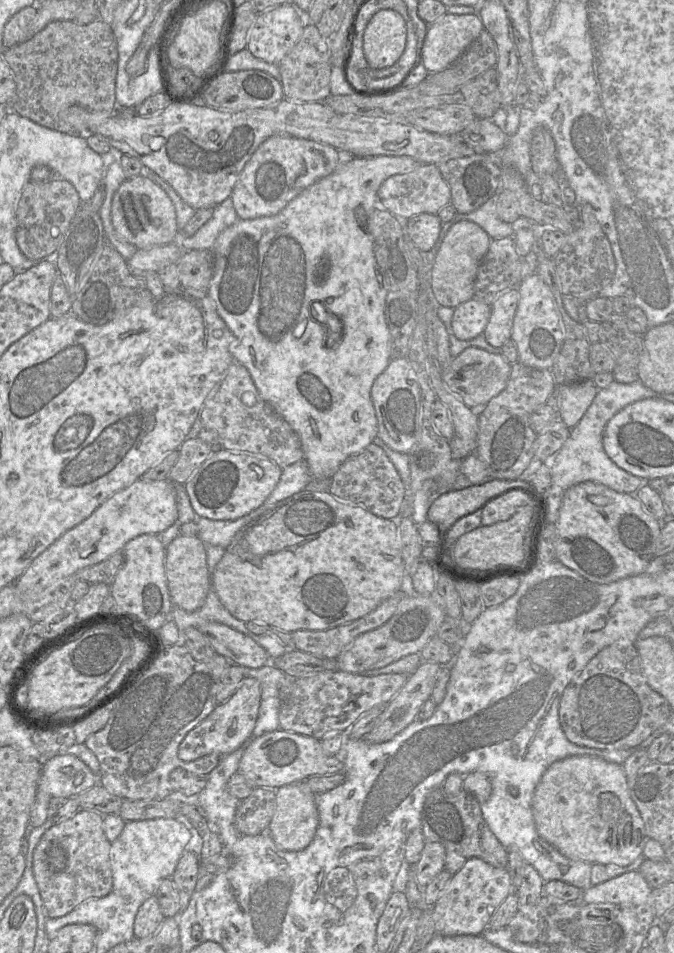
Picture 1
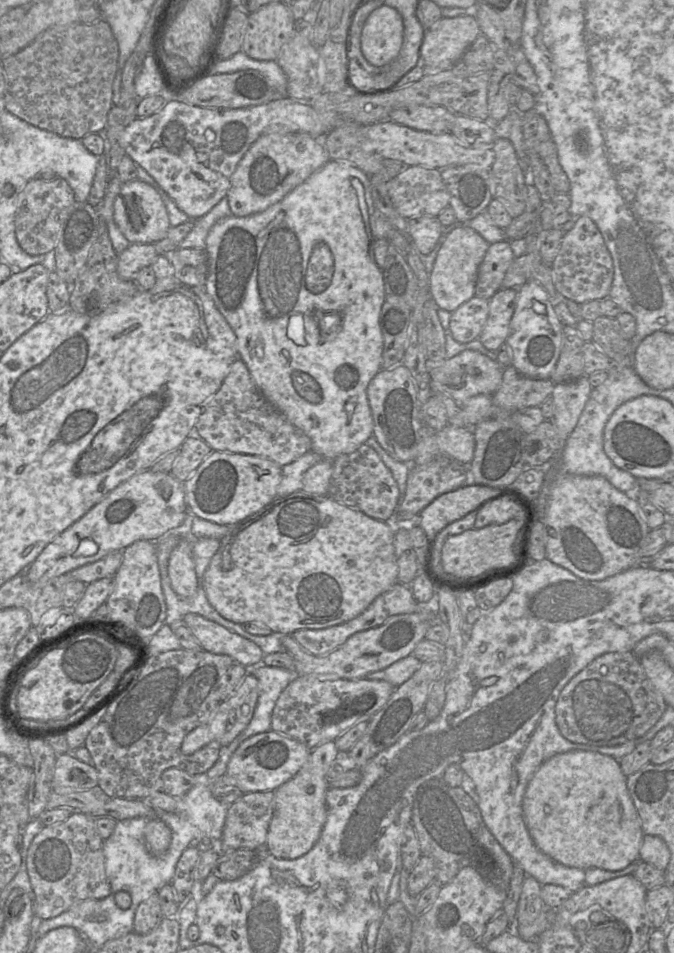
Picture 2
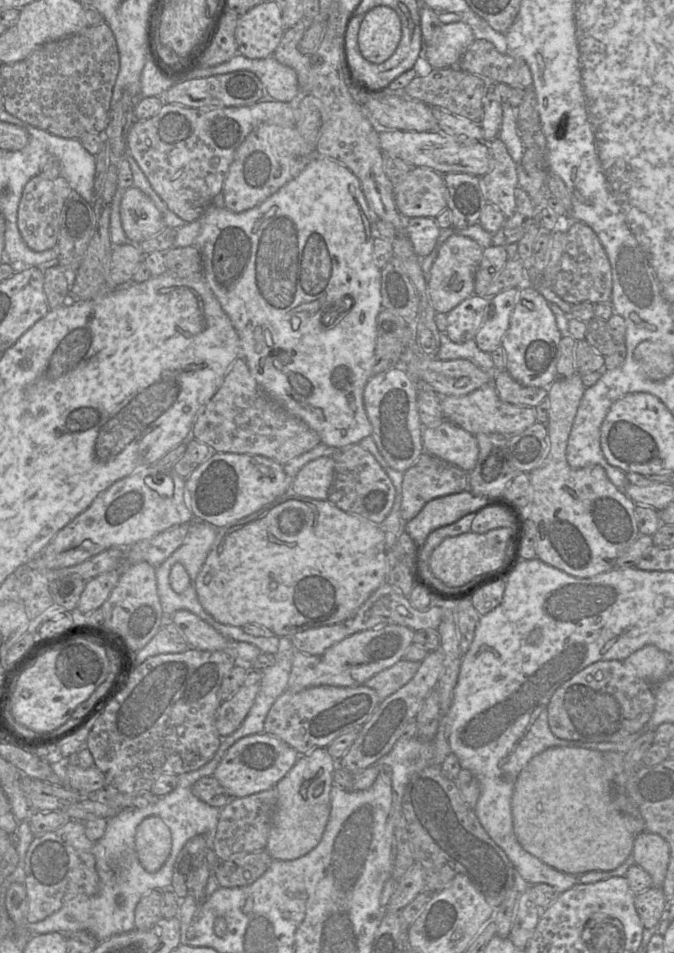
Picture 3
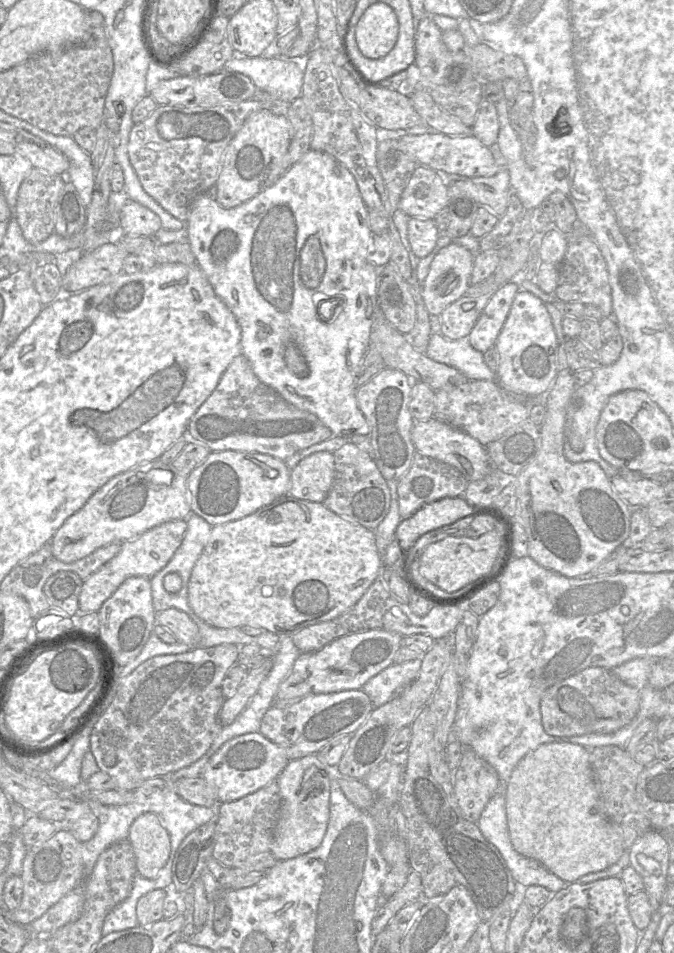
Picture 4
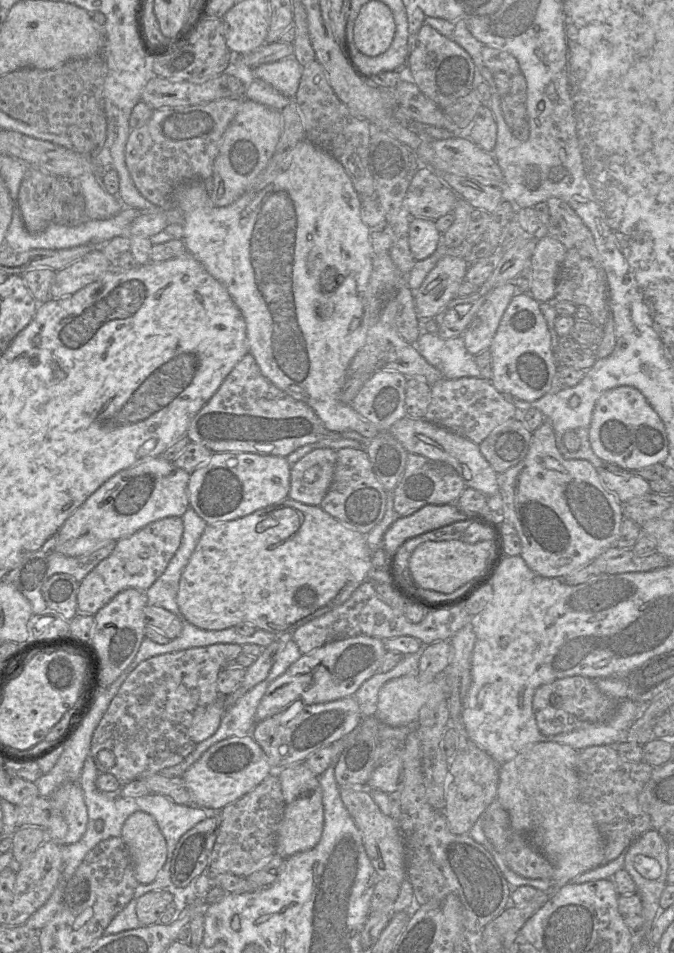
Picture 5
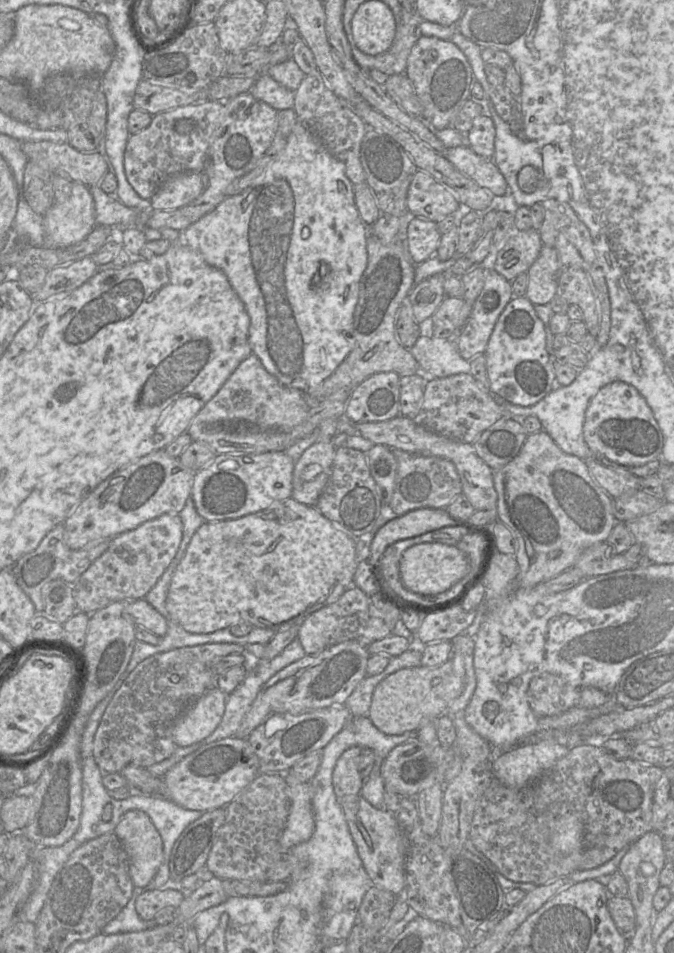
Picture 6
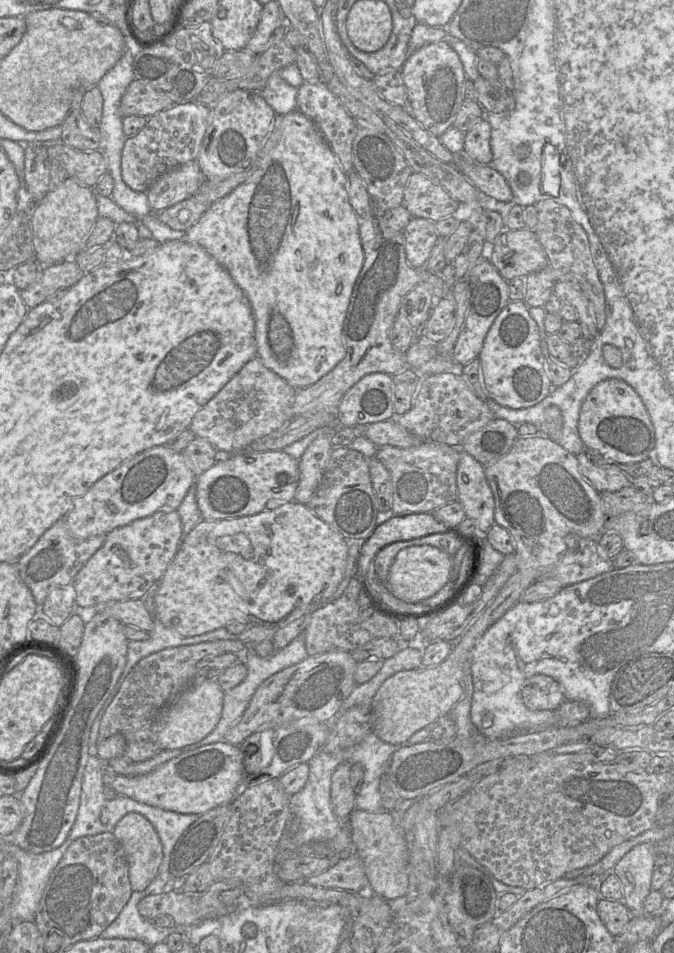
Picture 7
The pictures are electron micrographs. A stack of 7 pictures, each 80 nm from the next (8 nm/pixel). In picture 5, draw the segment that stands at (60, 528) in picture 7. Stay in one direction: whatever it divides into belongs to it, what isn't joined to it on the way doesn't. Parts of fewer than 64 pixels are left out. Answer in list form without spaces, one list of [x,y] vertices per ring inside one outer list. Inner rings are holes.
[[[57,533],[51,536],[38,551],[29,554],[17,567],[10,570],[3,578],[4,581],[13,585],[27,598],[32,608],[32,615],[39,614],[47,608],[46,601],[42,594],[42,586],[52,575],[67,573],[72,575],[78,582],[81,582],[90,571],[113,552],[117,541],[110,541],[110,543],[100,547],[94,552],[80,557],[63,555],[57,551],[56,543]]]

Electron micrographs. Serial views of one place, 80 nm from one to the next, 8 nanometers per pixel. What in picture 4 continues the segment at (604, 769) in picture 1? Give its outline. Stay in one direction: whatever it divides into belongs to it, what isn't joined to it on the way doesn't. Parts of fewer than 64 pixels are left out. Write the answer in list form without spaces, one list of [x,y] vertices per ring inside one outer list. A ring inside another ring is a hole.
[[[569,742],[540,745],[524,756],[506,785],[506,814],[511,843],[525,857],[543,865],[567,884],[614,865],[625,852],[623,832],[601,811],[599,791],[590,764],[590,749]]]

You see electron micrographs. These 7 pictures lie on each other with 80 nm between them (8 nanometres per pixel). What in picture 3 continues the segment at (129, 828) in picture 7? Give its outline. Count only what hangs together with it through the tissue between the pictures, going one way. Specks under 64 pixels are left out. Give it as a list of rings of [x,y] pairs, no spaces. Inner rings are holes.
[[[160,817],[145,818],[136,828],[135,847],[142,867],[147,872],[157,872],[172,849],[170,829]]]

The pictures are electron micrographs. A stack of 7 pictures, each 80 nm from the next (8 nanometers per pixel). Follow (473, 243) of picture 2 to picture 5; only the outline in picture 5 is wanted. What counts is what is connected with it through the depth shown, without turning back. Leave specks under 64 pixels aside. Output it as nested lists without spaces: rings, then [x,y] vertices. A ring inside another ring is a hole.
[[[442,257],[420,287],[413,290],[418,318],[434,318],[450,300],[455,298],[460,284],[465,280],[468,268],[464,258]]]

